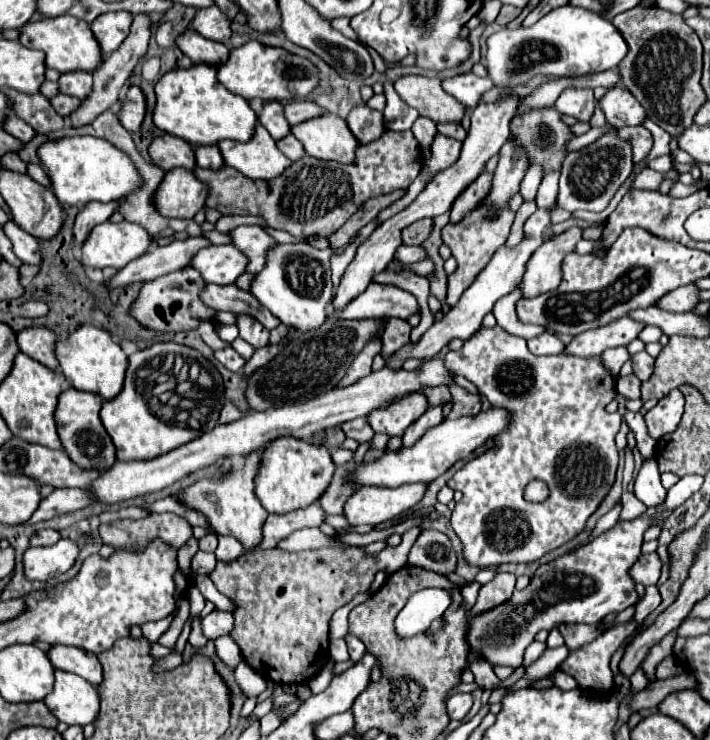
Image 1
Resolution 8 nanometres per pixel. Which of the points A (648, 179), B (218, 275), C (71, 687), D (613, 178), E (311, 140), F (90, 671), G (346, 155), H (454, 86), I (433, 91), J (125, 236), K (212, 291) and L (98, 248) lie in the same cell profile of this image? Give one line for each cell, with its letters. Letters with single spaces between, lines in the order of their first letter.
A
B
C
D
E G
F
H
I
J L
K

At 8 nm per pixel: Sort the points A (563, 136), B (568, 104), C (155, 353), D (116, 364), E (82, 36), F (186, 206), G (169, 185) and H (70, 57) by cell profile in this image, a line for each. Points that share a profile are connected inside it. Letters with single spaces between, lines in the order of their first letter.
A
B
C
D
E H
F G

